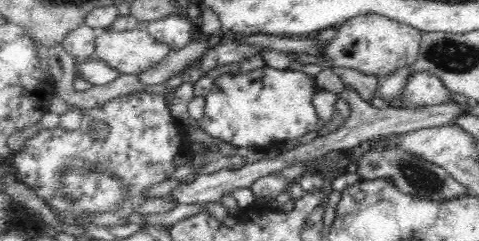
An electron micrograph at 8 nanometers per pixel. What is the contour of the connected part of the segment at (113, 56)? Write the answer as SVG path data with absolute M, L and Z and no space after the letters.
M106 28L96 40L96 58L106 62L108 66L116 68L120 74L140 75L142 72L156 66L170 54L171 46L155 40L146 29L110 31Z

